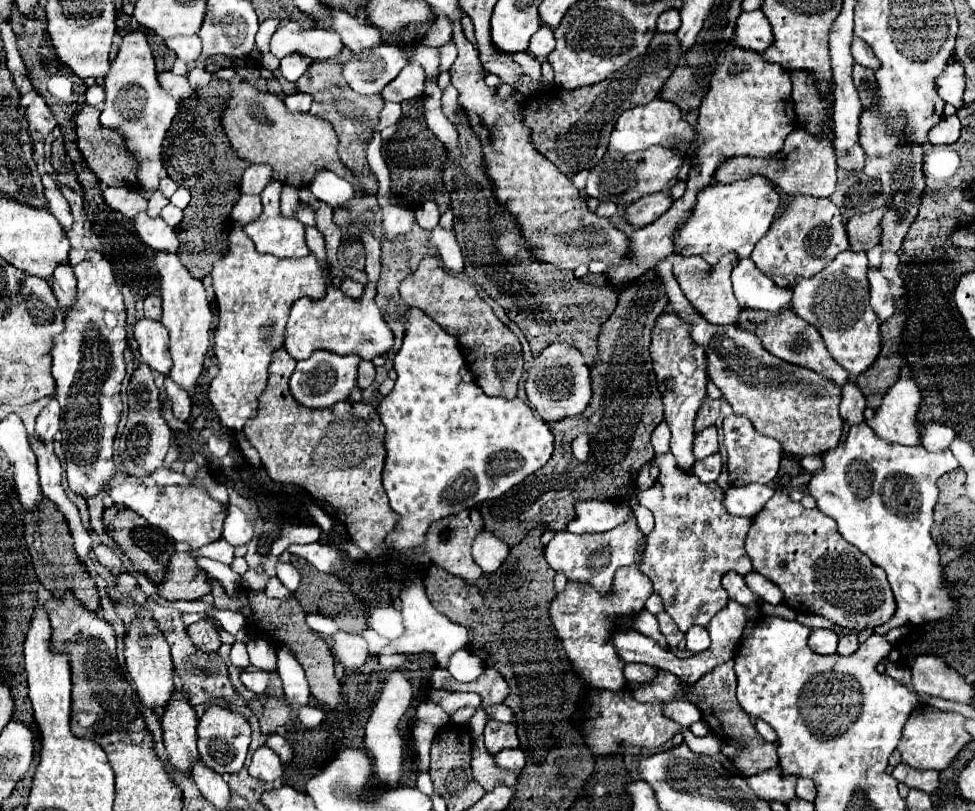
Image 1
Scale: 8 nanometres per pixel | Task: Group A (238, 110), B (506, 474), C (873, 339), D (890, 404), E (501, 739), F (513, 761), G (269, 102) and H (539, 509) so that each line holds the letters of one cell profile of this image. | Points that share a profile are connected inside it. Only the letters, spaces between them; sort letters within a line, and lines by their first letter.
A G
B
C
D
E
F
H

